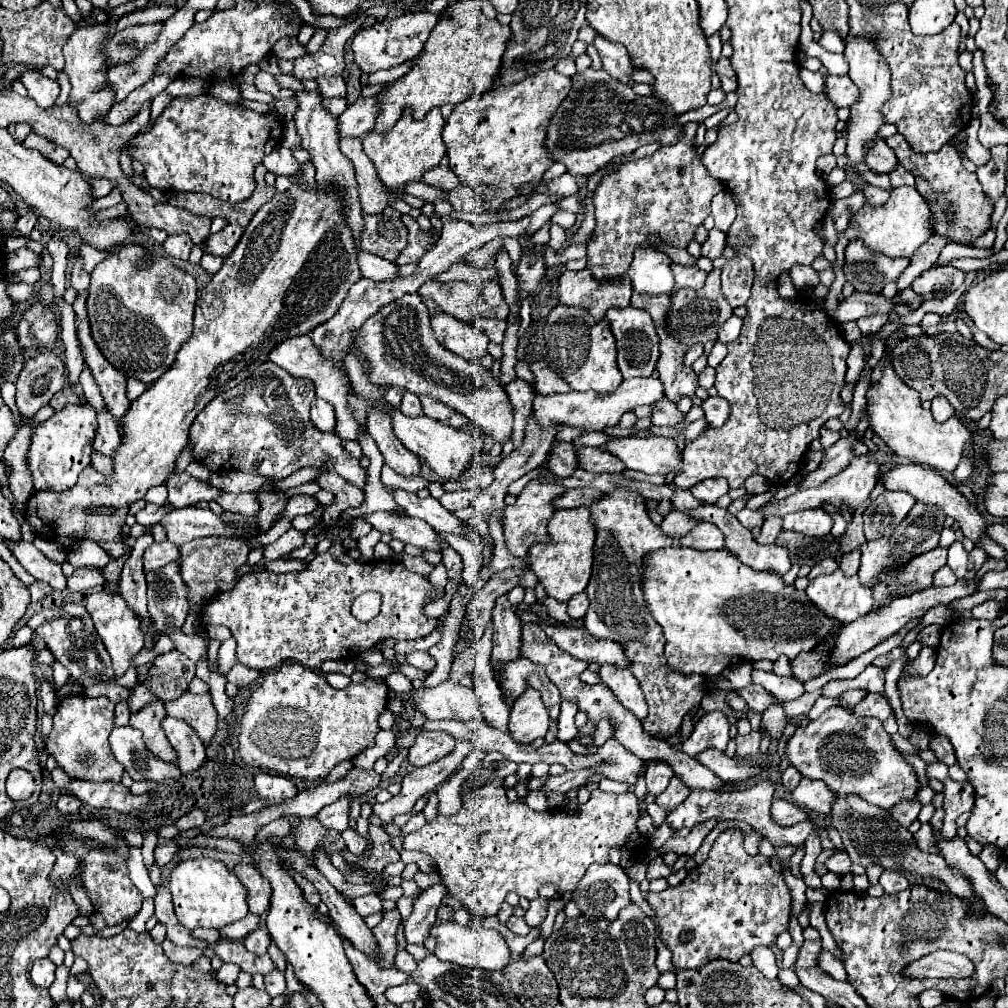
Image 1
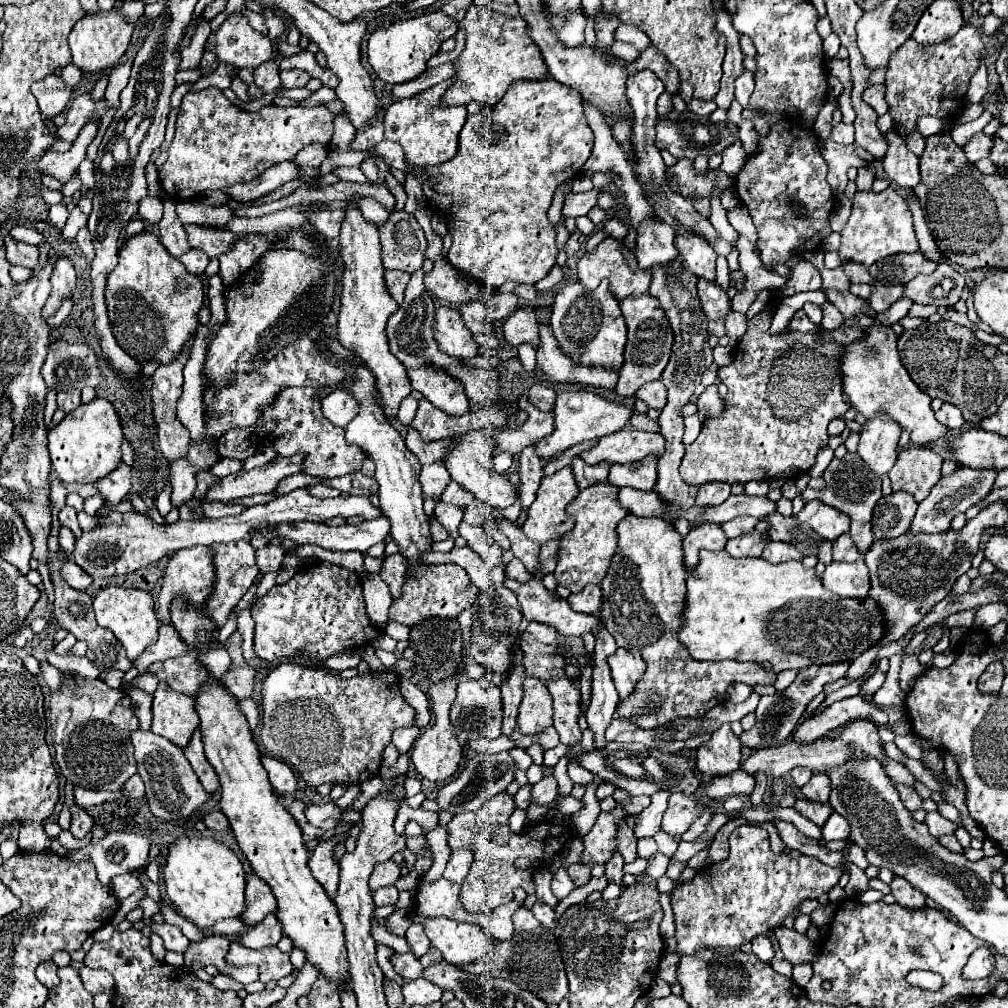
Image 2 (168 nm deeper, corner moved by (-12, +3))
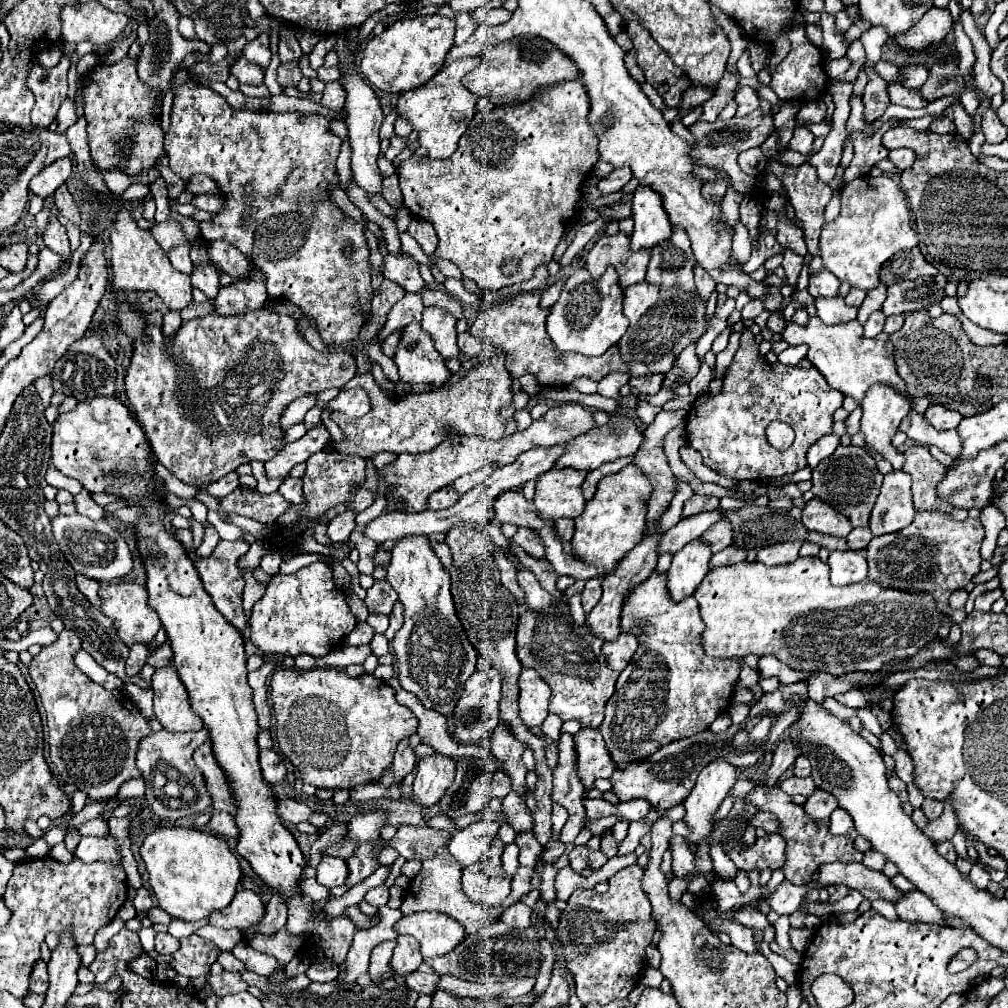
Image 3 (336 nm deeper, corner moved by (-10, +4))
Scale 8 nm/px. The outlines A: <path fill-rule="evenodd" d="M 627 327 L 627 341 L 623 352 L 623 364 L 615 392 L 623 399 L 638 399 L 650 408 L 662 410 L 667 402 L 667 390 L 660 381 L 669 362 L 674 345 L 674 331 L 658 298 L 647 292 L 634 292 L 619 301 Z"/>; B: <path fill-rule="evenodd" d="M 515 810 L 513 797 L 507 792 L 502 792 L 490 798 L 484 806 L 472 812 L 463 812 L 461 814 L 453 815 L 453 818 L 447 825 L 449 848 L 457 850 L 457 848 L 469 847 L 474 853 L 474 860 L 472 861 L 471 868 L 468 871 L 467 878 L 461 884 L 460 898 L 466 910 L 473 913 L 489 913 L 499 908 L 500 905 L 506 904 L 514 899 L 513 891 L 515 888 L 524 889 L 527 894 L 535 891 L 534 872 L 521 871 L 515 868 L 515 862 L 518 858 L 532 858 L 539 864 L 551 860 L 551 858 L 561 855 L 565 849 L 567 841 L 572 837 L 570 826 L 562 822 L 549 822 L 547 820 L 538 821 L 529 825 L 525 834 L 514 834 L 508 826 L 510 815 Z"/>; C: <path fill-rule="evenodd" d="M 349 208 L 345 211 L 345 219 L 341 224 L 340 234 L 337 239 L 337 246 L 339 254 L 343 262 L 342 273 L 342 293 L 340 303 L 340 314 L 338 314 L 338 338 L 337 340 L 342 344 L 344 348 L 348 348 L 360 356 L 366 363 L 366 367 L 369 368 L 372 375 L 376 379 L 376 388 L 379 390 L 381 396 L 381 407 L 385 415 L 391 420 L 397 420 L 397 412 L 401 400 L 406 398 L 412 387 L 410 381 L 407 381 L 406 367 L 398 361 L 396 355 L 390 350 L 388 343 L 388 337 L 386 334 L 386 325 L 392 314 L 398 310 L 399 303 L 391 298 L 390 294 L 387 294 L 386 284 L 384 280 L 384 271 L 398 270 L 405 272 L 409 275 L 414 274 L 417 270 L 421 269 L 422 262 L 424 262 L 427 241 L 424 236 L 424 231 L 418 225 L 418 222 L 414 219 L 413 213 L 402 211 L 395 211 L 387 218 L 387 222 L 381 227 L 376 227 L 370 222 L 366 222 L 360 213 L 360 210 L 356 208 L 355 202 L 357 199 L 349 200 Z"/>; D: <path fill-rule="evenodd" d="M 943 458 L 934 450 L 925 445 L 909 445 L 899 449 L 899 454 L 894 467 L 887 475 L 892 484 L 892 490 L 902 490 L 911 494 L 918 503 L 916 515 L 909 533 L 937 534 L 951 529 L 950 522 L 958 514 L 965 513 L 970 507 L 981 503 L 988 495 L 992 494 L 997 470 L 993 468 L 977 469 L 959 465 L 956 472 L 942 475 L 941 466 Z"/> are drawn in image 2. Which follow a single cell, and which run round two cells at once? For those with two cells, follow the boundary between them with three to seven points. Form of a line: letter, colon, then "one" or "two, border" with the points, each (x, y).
A: two, border (658, 379), (642, 384), (632, 394), (633, 397)
B: one
C: two, border (379, 227), (380, 260), (384, 270)
D: two, border (942, 476), (929, 490), (924, 499), (918, 503)

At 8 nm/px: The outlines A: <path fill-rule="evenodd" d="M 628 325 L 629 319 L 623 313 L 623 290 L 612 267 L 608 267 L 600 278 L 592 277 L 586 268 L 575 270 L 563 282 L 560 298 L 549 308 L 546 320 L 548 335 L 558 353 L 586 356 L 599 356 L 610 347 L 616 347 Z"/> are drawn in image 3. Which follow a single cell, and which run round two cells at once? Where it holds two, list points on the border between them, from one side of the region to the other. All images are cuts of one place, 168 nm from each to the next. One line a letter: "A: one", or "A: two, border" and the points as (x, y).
A: one

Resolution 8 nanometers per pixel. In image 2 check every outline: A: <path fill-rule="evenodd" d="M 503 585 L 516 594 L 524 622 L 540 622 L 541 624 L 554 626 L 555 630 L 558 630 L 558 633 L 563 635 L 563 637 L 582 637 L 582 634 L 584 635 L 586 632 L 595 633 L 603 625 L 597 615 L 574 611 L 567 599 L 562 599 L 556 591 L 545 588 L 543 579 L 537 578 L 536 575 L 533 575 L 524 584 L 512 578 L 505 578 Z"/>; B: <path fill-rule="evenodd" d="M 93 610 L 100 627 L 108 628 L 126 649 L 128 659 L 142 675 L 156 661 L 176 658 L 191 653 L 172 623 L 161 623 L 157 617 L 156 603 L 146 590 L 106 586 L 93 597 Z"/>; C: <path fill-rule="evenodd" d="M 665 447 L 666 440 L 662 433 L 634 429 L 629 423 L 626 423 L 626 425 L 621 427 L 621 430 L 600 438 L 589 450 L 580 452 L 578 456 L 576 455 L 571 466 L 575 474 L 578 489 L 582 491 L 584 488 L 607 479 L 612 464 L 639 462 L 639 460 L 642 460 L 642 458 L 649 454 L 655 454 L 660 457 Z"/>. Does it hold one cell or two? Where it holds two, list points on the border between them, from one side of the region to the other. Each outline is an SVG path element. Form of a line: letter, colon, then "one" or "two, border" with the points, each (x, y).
A: one
B: two, border (161, 623), (157, 639), (133, 661)
C: two, border (578, 455), (590, 465), (597, 464), (600, 461), (611, 464)

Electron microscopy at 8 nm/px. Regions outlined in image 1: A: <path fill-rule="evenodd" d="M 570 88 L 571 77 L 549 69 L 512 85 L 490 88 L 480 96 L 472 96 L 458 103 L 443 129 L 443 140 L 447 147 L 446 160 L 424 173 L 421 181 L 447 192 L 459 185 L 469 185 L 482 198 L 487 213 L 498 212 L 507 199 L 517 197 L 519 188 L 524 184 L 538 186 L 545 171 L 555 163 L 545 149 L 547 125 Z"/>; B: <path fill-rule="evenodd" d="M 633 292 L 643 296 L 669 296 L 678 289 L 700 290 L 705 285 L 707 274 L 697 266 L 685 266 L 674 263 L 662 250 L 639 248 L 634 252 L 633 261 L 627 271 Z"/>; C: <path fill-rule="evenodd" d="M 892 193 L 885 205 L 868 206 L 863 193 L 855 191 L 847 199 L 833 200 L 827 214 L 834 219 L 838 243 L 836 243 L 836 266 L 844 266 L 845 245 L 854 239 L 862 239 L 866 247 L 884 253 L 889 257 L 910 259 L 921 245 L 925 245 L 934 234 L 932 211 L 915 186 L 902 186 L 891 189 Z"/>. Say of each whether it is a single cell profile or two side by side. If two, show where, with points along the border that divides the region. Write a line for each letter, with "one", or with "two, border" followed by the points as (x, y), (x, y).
A: two, border (445, 160), (448, 162), (449, 168), (463, 183)
B: two, border (673, 262), (670, 268), (675, 289)
C: two, border (865, 204), (849, 219), (844, 229), (843, 234), (849, 240)

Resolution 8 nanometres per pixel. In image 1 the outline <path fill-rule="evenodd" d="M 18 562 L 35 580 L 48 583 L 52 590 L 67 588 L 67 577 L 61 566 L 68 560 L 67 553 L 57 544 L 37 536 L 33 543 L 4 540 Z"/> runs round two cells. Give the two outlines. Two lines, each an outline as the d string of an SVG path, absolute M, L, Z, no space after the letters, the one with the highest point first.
M35 537L33 544L41 553L44 553L48 559L60 566L68 560L67 553L65 553L62 548L53 542L43 539L43 537Z
M4 540L4 543L35 580L48 583L52 590L62 591L67 588L67 577L61 566L48 559L33 543L23 540Z

